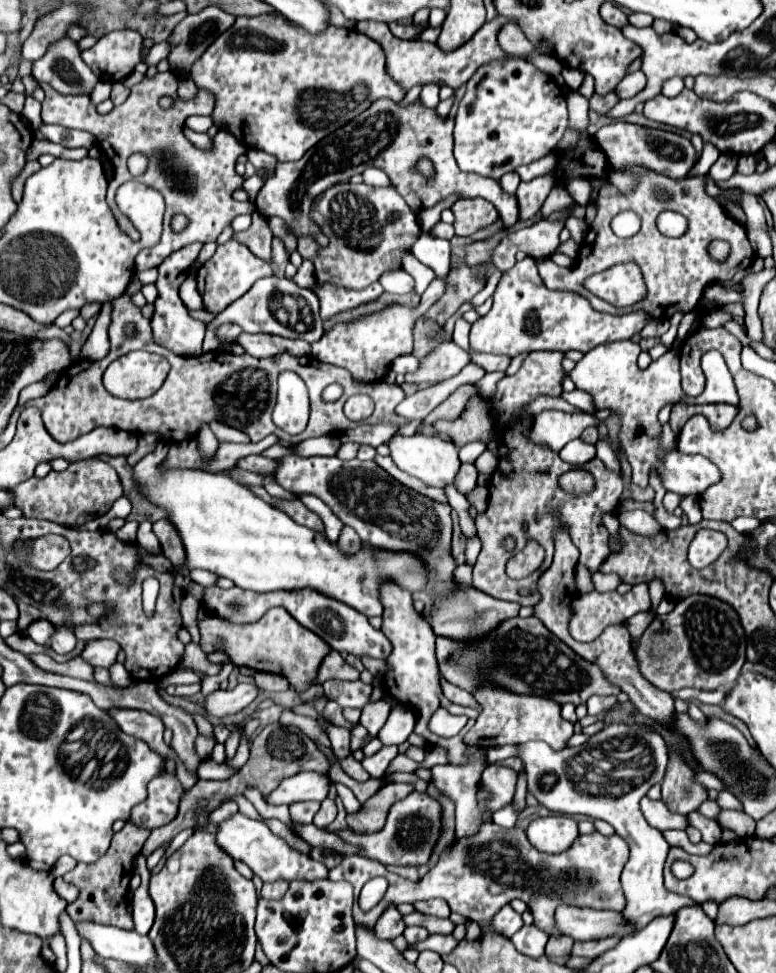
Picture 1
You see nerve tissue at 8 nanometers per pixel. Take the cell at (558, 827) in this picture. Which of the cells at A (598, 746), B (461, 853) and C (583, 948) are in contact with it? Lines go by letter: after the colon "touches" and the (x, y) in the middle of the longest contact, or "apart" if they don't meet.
A: touches (564, 814)
B: touches (546, 852)
C: apart

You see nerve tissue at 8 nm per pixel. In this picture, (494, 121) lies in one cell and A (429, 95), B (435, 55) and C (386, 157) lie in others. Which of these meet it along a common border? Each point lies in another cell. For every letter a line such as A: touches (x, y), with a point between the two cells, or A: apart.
A: apart
B: touches (495, 61)
C: touches (458, 164)

